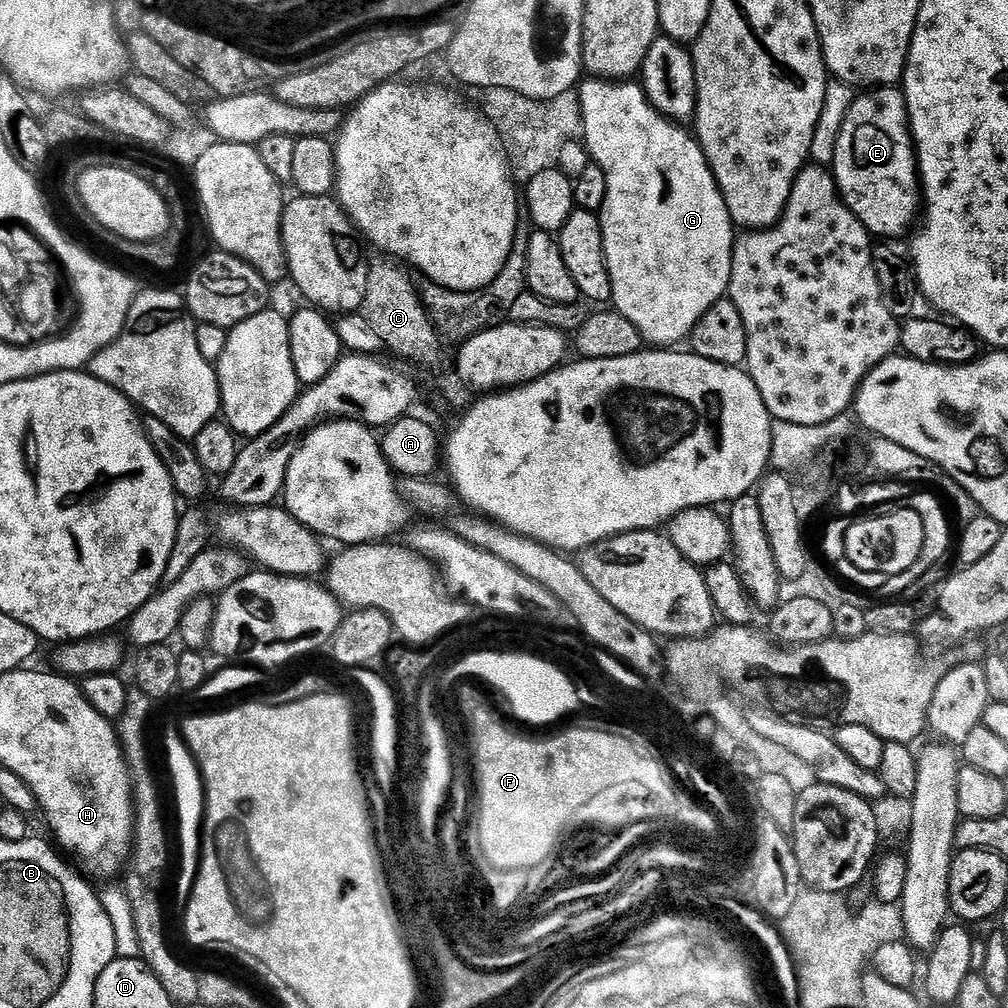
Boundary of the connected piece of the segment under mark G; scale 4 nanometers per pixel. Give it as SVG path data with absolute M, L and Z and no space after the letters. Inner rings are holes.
M588 78L579 85L580 113L582 114L582 143L588 150L591 163L596 164L606 174L606 202L598 213L602 226L604 257L612 283L611 307L630 318L637 330L644 335L645 341L652 346L676 346L679 340L687 341L692 327L700 321L702 314L714 306L714 302L725 299L728 294L730 270L732 269L732 246L734 243L734 225L726 202L720 193L718 182L710 170L704 151L691 131L683 132L679 123L673 122L660 113L648 100L643 87L634 82L617 82L615 79Z

